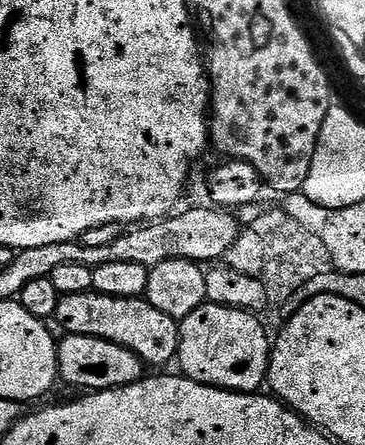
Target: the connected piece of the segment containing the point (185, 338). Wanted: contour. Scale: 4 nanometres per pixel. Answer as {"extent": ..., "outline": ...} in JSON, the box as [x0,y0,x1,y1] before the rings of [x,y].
{"extent":[176,304,272,393],"outline":[[[204,304],[196,311],[192,311],[192,315],[181,318],[178,327],[178,356],[176,358],[176,365],[179,365],[181,372],[187,377],[191,377],[193,381],[199,381],[202,385],[214,385],[218,389],[230,389],[234,393],[258,393],[259,390],[267,384],[266,373],[270,369],[270,351],[272,348],[271,334],[266,334],[264,326],[258,322],[259,318],[253,313],[245,313],[239,309],[233,309],[232,307],[224,307],[223,305]]]}

